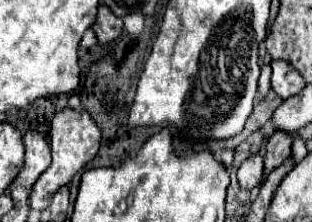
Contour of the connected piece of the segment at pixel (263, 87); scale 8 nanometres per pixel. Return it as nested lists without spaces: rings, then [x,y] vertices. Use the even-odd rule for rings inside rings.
[[[262,64],[261,65],[261,74],[259,77],[259,93],[264,97],[270,89],[270,78],[271,78],[271,67],[270,65]]]

